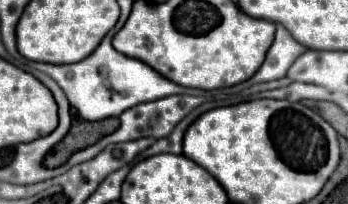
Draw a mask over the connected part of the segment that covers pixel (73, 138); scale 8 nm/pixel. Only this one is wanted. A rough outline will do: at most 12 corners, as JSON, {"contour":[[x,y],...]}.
{"contour":[[75,118],[67,136],[43,164],[61,166],[71,154],[95,144],[119,126],[119,118]]}

